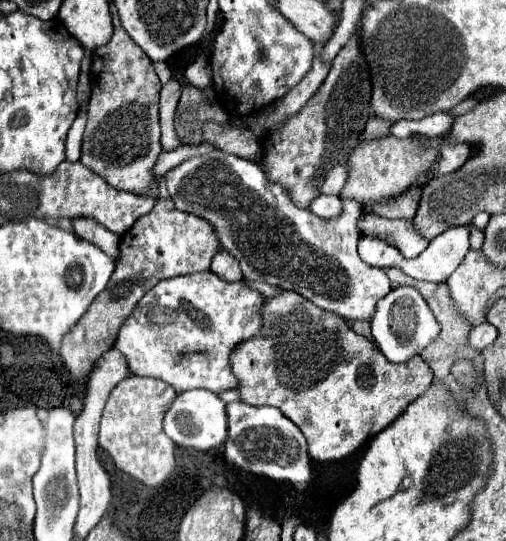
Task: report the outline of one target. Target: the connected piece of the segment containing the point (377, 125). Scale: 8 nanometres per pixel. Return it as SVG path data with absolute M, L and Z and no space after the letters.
M370 118L366 130L362 132L360 140L366 140L366 138L380 138L380 136L386 136L390 134L390 124L388 120L382 120L382 118Z

